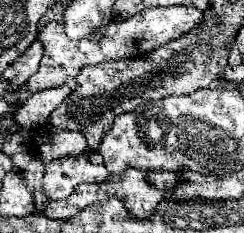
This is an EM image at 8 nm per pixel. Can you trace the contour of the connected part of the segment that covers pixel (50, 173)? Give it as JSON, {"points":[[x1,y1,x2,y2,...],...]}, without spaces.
{"points":[[91,150,83,158,61,158,59,162,49,162,43,176,43,194,51,200,67,198,75,186,83,182,103,182,109,172,103,164,101,154]]}

